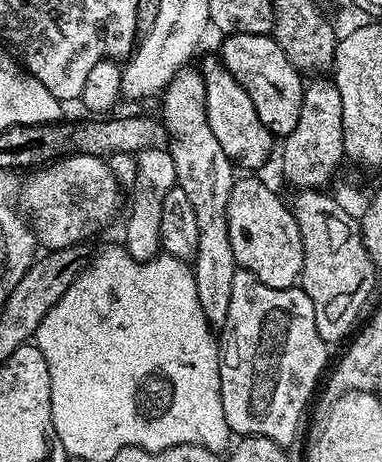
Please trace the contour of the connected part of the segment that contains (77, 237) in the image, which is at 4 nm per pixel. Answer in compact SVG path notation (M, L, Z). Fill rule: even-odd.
M71 154L62 159L31 171L26 185L20 188L21 211L32 221L37 243L41 247L43 244L46 250L89 241L89 236L96 235L105 224L112 223L114 215L124 208L124 190L103 157Z

